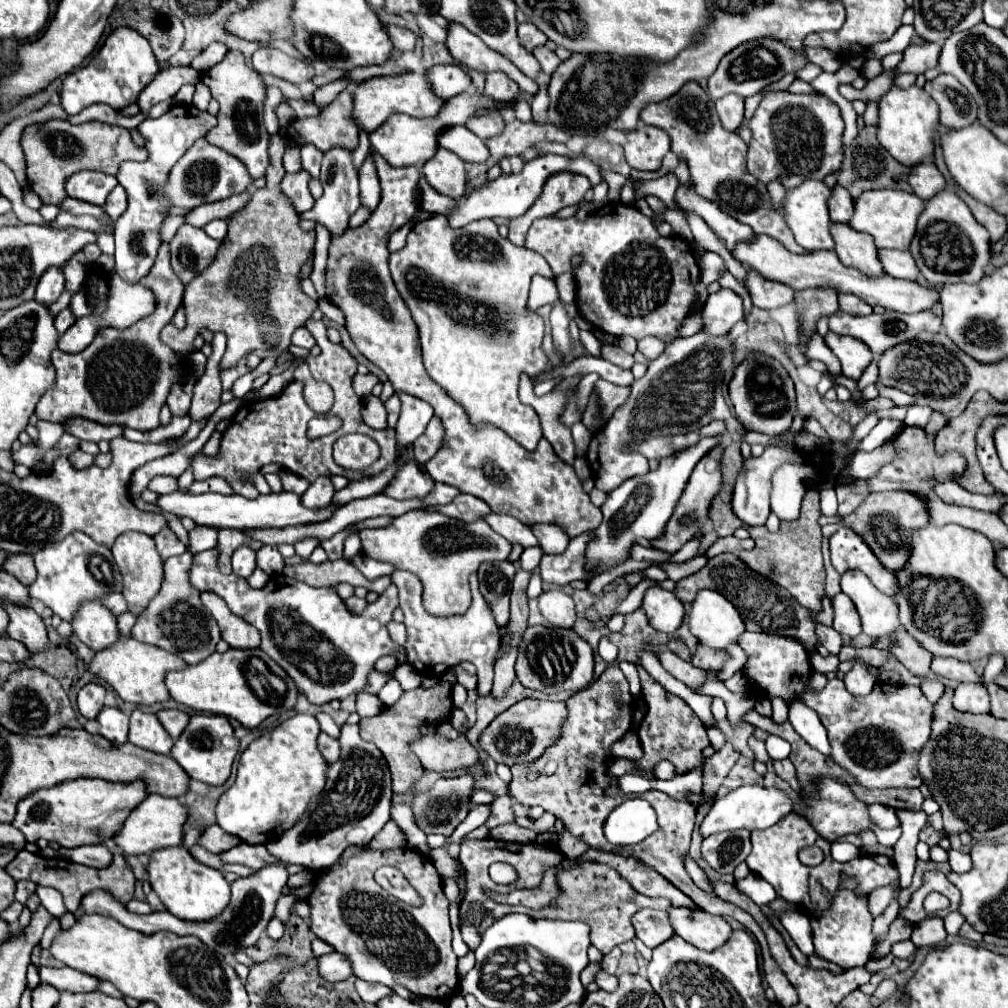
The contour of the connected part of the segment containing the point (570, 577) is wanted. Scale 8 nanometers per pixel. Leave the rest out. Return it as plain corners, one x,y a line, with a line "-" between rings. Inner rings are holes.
591,531
581,533
579,537
569,541
569,547
559,555
543,555
539,573
541,579
553,585
567,585
571,581
585,581
589,577
585,549
589,539
593,537
-
585,545
585,547
583,547

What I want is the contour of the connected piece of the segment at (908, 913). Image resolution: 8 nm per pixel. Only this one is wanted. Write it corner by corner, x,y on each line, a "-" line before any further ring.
925,887
917,889
917,891
913,893
907,909
901,909
901,911
899,911
899,917
907,919
907,921
911,921
911,923
919,923
919,921
927,919
929,913
923,909
923,901
925,901
925,897
927,897
929,891
933,891
933,889
925,889

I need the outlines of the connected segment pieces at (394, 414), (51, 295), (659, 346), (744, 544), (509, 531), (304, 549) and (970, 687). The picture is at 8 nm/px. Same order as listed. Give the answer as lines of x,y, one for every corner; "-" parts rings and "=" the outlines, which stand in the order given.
393,395
393,397
385,403
385,409
387,409
387,413
389,413
389,427
393,429
393,427
395,427
395,423
397,423
397,419
399,419
399,409
401,409
399,397
397,397
397,395
=
49,267
49,269
43,273
43,277
39,279
35,299
49,307
51,303
55,303
55,301
59,299
63,287
65,287
63,269
61,269
61,267
=
645,337
639,341
639,351
647,359
655,359
665,347
667,347
667,343
663,343
663,339
659,339
659,337
=
723,537
723,539
717,539
709,551
705,553
707,557
715,557
719,553
737,553
737,551
743,551
743,549
753,549
755,543
753,539
737,539
737,537
=
489,513
485,517
485,521
499,533
503,535
507,541
511,543
519,543
523,547
533,547
533,545
539,545
537,537
533,535
531,527
527,525
521,525
521,521
517,521
515,517
509,517
509,515
503,515
503,513
=
315,537
301,539
301,541
297,541
297,543
295,543
295,553
297,553
303,561
307,561
307,559
309,559
309,555
313,553
313,549
315,549
319,543
321,543
321,541
319,541
319,539
315,539
=
959,683
955,687
953,707
965,713
989,713
989,693
985,685

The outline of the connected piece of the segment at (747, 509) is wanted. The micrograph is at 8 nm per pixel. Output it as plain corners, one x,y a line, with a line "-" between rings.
769,447
765,449
765,453
761,457
747,457
743,461
743,469
735,481
735,487
733,487
733,495
731,495
731,511
733,515
747,523
747,525
763,525
771,513
769,509
769,493
771,493
771,475
773,475
773,469
777,465
781,465
781,461
787,461
787,459
799,459
801,453
799,451
783,451
783,449
775,449
775,447

